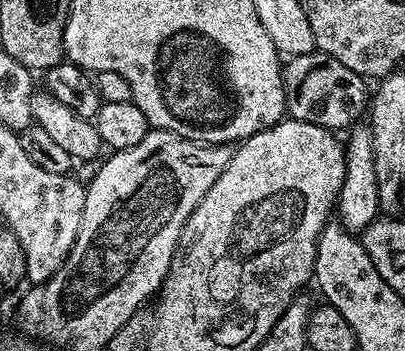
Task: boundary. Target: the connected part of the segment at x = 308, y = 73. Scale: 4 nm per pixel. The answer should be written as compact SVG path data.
M312 52L289 58L283 66L284 103L287 116L331 131L351 128L367 112L370 89L364 77L347 69L328 54Z

